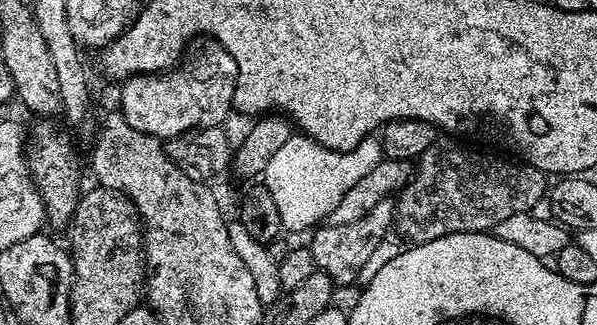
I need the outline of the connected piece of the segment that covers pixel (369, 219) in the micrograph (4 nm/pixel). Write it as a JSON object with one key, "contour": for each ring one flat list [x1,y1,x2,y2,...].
{"contour":[[388,199,379,201,366,215,362,215,362,219,358,219,358,223,321,224,311,234,313,237,310,242,317,270,326,274,337,286,350,284,355,277,359,278,363,274,374,247,378,247,378,243,382,243,389,236,393,225,394,205]]}

